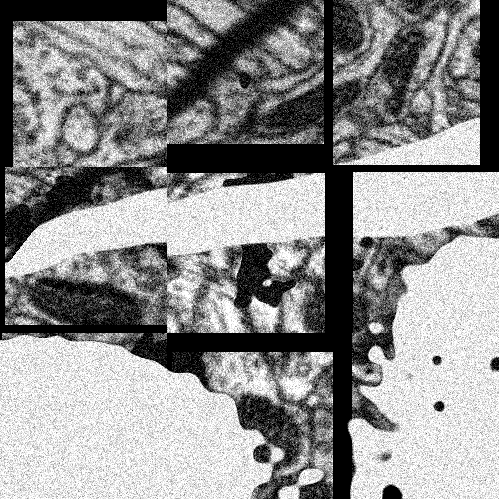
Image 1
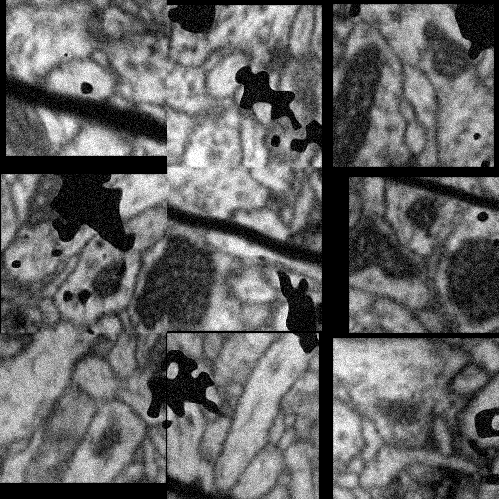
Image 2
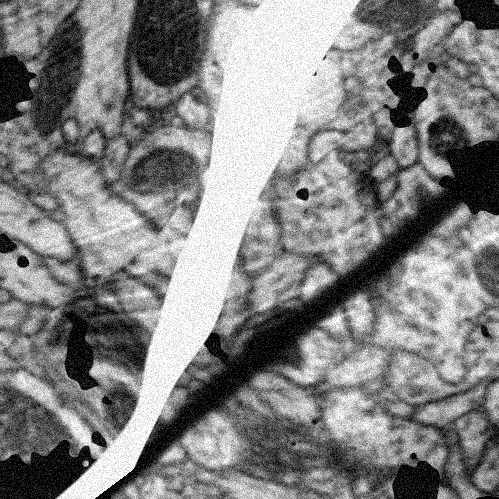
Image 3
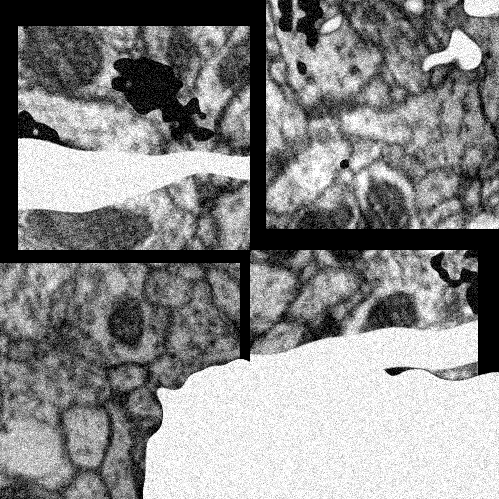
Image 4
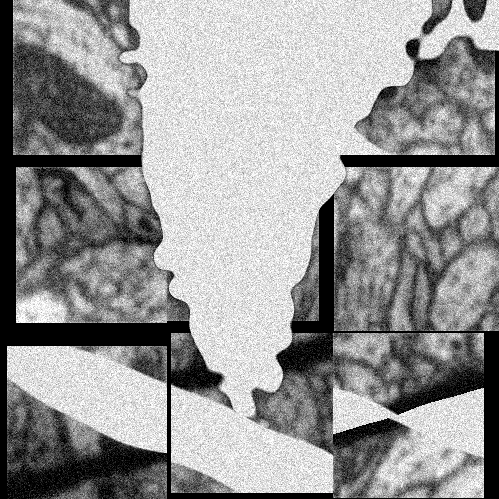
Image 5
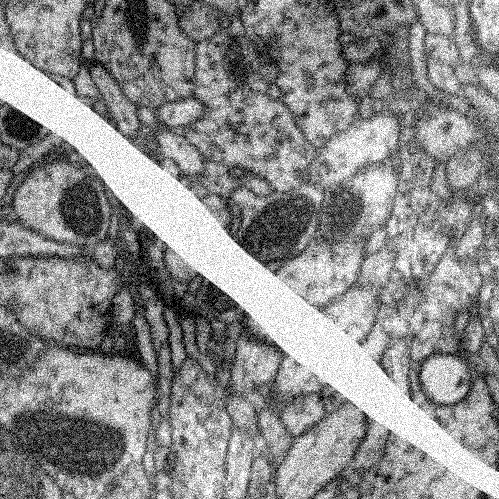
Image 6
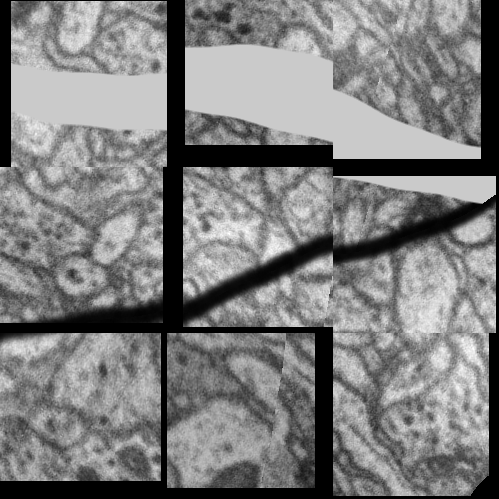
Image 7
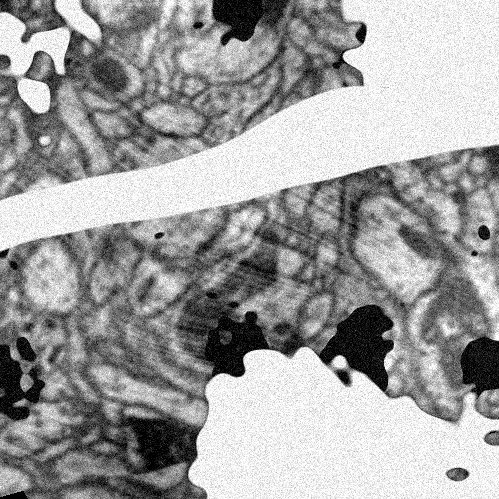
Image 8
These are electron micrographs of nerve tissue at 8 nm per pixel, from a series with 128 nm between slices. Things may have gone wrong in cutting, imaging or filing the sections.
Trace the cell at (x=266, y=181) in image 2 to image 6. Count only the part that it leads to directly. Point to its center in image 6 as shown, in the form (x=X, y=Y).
(x=178, y=114)

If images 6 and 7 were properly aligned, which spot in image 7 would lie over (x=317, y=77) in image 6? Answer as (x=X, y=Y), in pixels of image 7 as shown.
(x=204, y=124)

